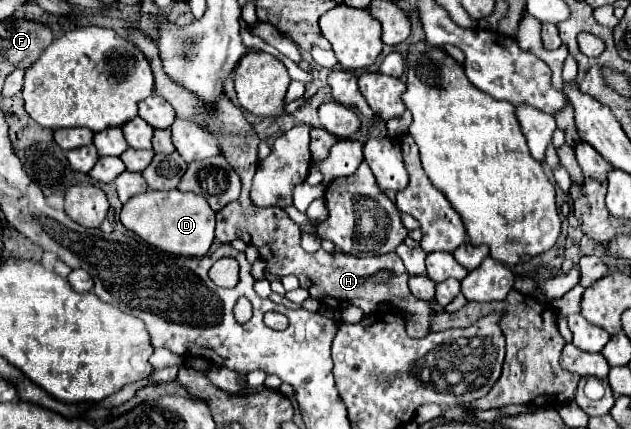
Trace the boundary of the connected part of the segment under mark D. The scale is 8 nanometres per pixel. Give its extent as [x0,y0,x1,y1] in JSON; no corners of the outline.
[121,190,215,258]

